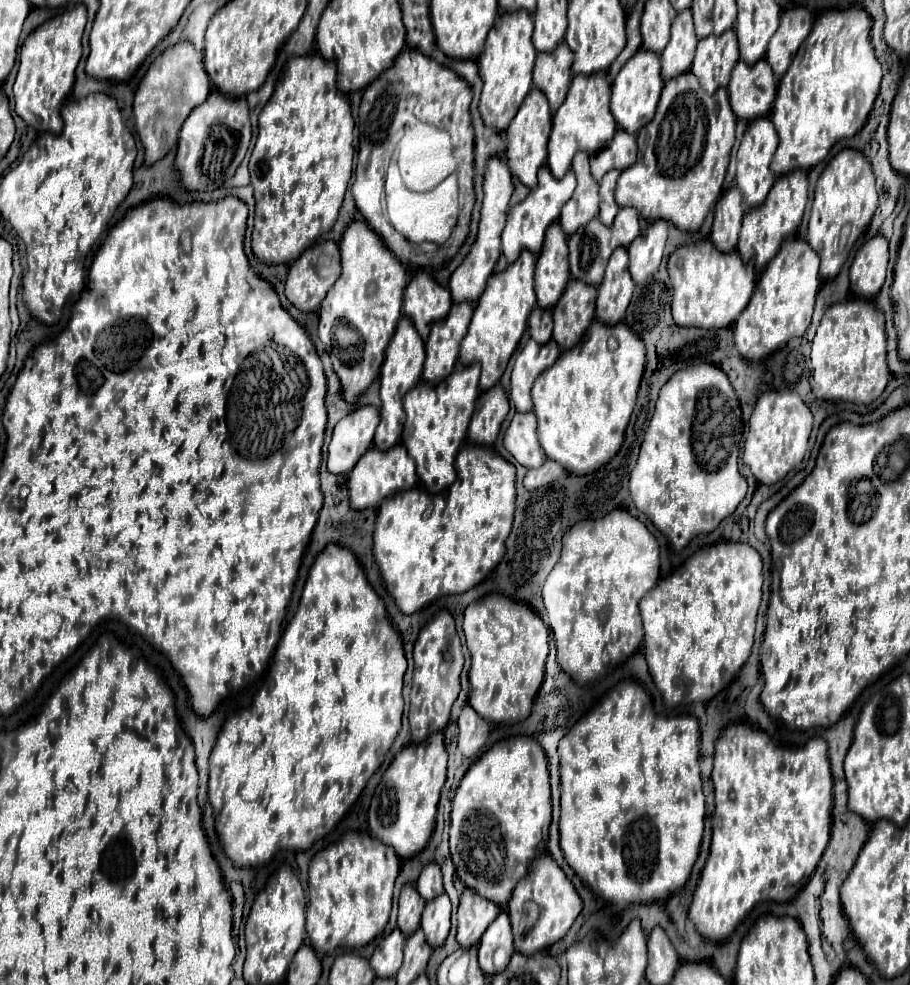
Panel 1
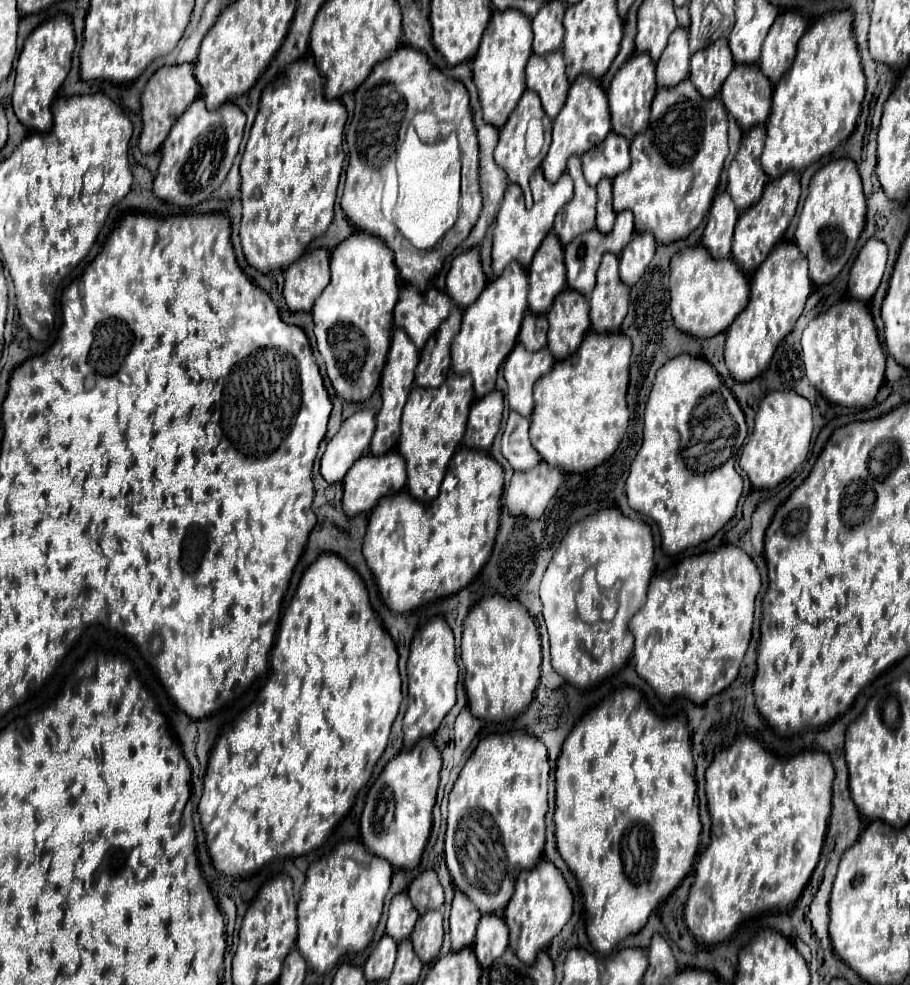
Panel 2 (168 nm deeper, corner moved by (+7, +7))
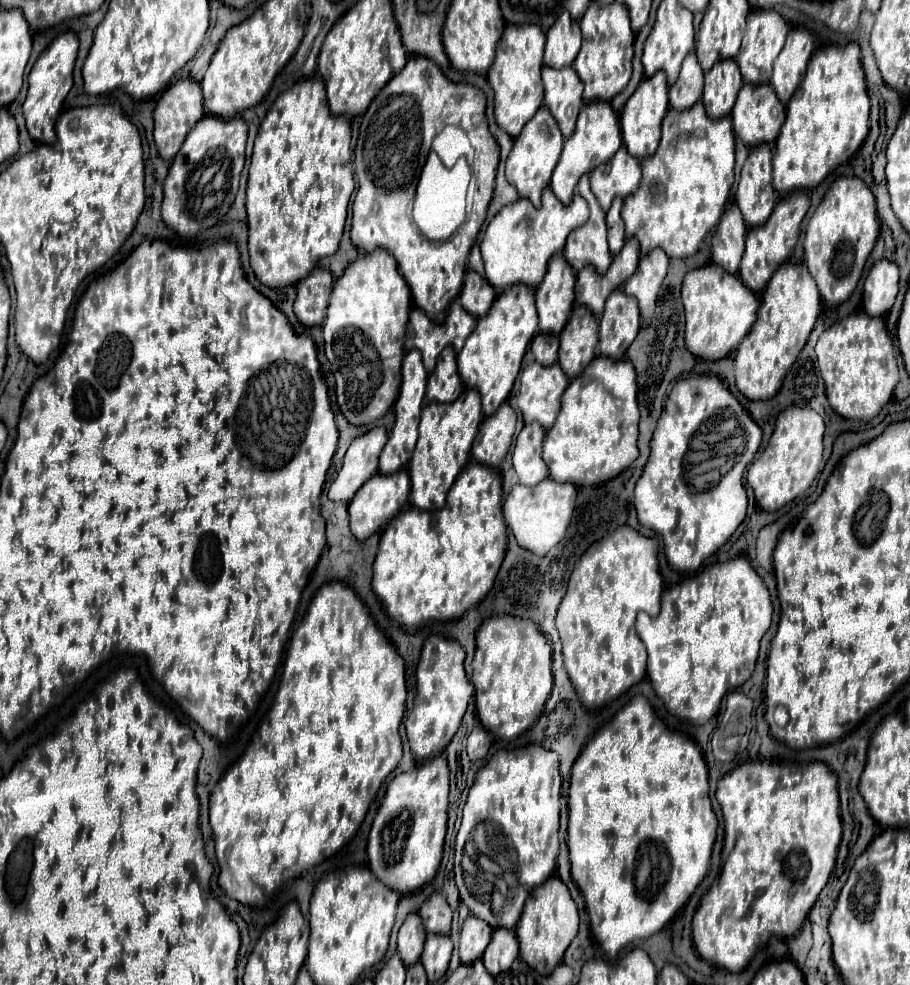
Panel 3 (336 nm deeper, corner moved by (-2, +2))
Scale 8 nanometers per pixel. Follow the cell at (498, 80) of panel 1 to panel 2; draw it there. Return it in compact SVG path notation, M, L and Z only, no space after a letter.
M494 11L484 35L480 49L472 61L474 83L480 93L480 105L484 111L484 121L502 127L514 107L518 105L522 93L526 91L526 63L532 55L532 27L530 17L520 11Z

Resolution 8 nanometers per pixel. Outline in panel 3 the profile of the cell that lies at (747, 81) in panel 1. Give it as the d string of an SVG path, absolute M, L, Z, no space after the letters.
M743 84L735 106L731 110L731 120L733 120L733 130L735 134L747 144L747 146L757 146L757 144L773 144L779 136L781 124L785 122L785 104L779 102L775 90L771 84Z

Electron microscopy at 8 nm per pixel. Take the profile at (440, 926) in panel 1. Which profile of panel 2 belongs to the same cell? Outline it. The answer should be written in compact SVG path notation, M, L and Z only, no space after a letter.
M428 911L428 915L422 915L410 935L410 941L414 945L414 951L420 955L422 963L430 963L440 947L442 947L442 911Z

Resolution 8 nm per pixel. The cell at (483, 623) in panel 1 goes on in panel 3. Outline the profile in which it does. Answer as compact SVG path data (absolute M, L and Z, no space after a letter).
M491 616L483 620L477 630L477 652L473 658L473 674L471 682L475 686L475 704L477 704L477 718L479 722L497 738L513 740L525 730L529 730L535 720L539 718L543 704L551 694L551 644L549 638L537 628L533 620L527 618L513 618L513 616Z

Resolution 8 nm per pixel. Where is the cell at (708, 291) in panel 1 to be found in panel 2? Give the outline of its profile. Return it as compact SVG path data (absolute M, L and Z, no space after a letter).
M690 247L674 255L670 263L670 311L674 325L696 339L724 333L736 315L748 305L750 287L732 259L712 259L704 247Z

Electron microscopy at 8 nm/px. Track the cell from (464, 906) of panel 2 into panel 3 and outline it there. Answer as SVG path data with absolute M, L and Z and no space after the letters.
M469 914L463 922L461 934L459 934L459 956L463 964L471 964L477 958L483 956L489 940L491 940L493 928L485 924L485 920Z

